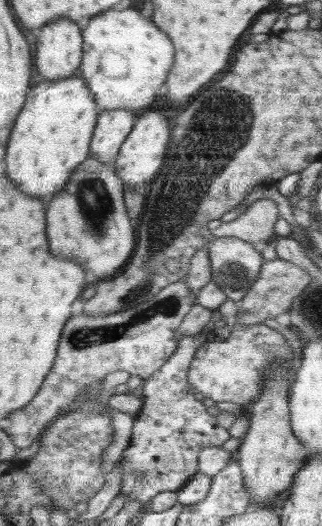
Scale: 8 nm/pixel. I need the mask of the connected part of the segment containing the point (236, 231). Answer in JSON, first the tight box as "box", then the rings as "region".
{"box":[211,199,279,248],"region":[[[258,199],[235,220],[223,222],[211,231],[211,239],[237,237],[261,248],[275,238],[274,225],[279,218],[277,203],[272,199]]]}

